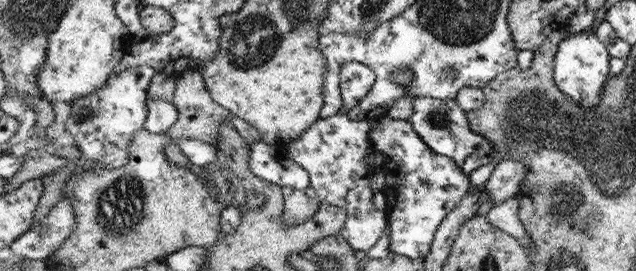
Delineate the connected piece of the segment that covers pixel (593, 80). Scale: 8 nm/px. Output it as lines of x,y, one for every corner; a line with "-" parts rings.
586,29
573,33
568,40
560,43
559,53
555,56
555,84
564,96
574,100
576,104
582,104
585,107
597,107
602,102
604,87
607,86
608,80
608,52
610,50
592,31

